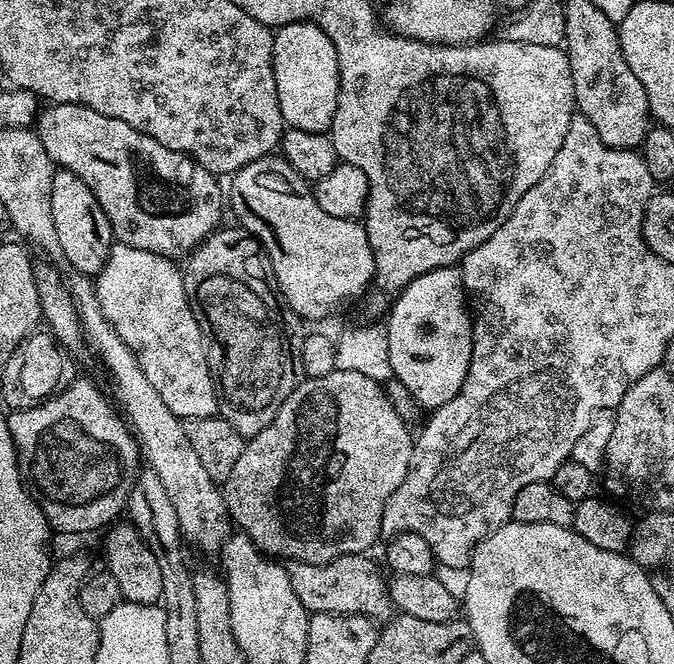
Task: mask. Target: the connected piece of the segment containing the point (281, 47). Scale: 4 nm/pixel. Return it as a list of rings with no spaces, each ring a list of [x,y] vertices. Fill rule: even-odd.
[[[301,22],[298,24],[288,24],[275,33],[272,42],[272,65],[274,66],[274,78],[276,79],[276,89],[278,90],[278,102],[280,103],[280,113],[284,115],[285,125],[311,132],[323,132],[331,125],[334,114],[336,113],[336,99],[340,93],[340,63],[336,57],[336,47],[330,42],[330,38],[322,29],[311,22]]]

